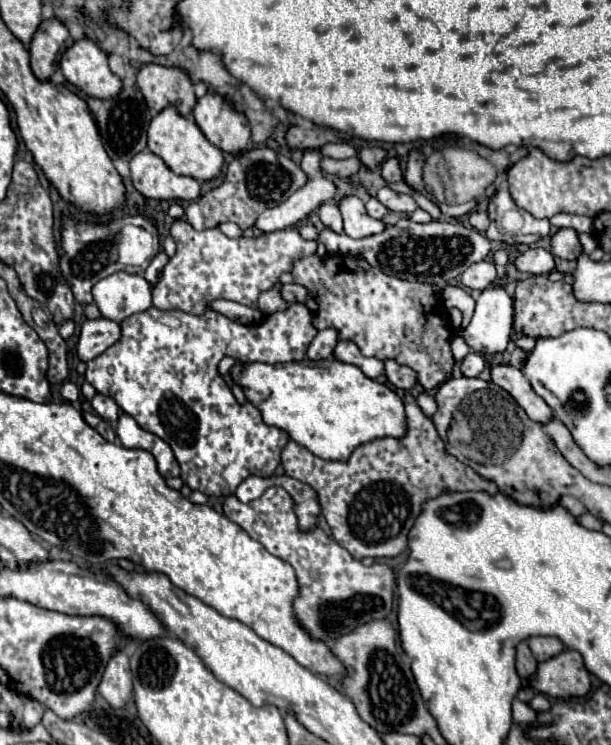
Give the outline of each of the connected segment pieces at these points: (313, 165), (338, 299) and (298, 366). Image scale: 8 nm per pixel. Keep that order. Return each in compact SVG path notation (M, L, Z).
M319 149L307 151L303 155L301 169L307 175L307 183L301 189L297 189L287 201L279 203L277 207L265 209L259 215L255 225L261 231L271 233L271 231L279 231L279 229L287 229L291 225L297 225L301 219L305 219L321 203L333 199L337 187L335 187L333 181L329 181L323 175L323 171L319 167L319 161L321 161L321 151Z
M317 255L299 259L293 267L295 283L301 283L309 289L305 305L311 311L313 325L317 329L327 329L335 327L339 331L339 339L353 341L359 351L365 357L375 357L375 359L395 359L397 363L403 363L419 373L419 383L423 385L425 391L439 387L453 371L453 355L449 349L451 343L451 329L445 319L445 309L439 301L439 287L437 285L427 285L419 281L403 281L399 277L389 277L381 273L379 269L371 267L363 259L353 259L353 257L333 257L325 255L319 259Z
M301 359L291 363L237 363L231 377L241 385L267 425L287 431L287 435L307 447L313 455L331 461L345 461L361 443L379 437L405 435L405 409L401 397L387 385L373 381L359 367L331 359Z

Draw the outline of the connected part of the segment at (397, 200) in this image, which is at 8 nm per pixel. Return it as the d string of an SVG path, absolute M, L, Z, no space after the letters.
M383 187L377 191L377 199L391 211L401 211L401 213L413 213L417 209L417 203L413 201L411 195L397 193L389 187Z

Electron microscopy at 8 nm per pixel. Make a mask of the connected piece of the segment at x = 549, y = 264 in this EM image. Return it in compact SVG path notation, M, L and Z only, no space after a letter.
M527 249L525 253L517 255L513 265L523 271L523 273L529 273L529 275L547 275L549 271L555 269L555 261L553 261L553 255L545 249Z

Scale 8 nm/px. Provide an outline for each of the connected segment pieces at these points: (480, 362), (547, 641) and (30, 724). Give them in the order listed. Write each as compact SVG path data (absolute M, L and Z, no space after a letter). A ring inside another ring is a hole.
M469 351L467 357L461 361L461 373L465 377L477 377L485 369L485 359L477 351Z
M531 637L527 639L527 645L537 661L547 661L563 651L563 643L555 637Z
M27 699L25 707L23 707L23 723L27 729L33 729L43 715L43 707L35 701L35 699Z

